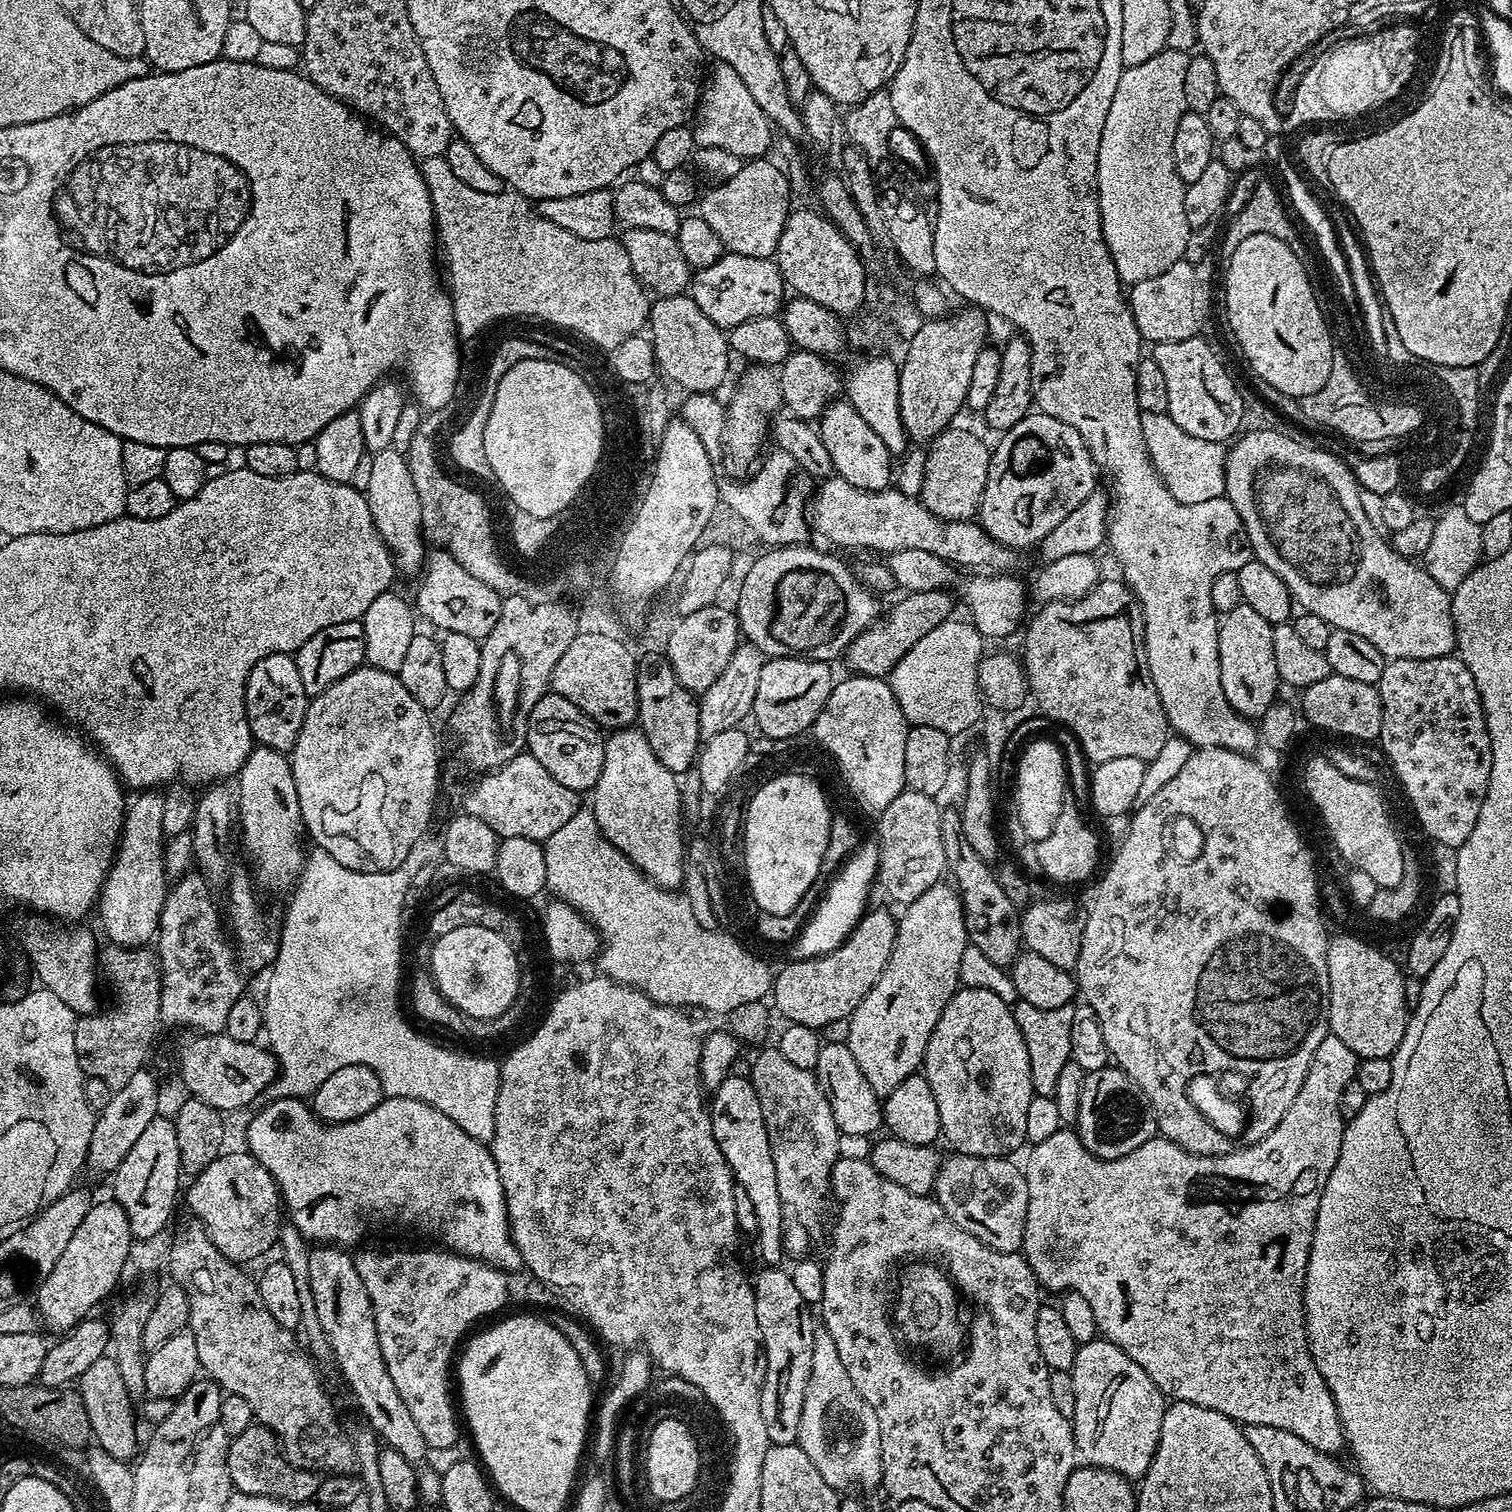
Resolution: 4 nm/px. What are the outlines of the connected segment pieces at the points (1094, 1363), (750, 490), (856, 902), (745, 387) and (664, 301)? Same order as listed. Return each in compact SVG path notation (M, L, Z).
M1103 1338L1077 1347L1071 1373L1074 1378L1072 1433L1076 1439L1079 1459L1093 1468L1105 1468L1117 1472L1129 1481L1139 1481L1146 1474L1158 1446L1166 1407L1164 1393L1158 1390L1158 1386L1154 1386L1150 1374L1146 1374L1146 1370L1142 1370L1138 1362L1131 1360L1117 1344L1111 1344Z
M773 449L750 480L721 475L717 479L721 503L735 512L739 521L767 547L791 547L801 543L808 530L808 503L814 490L814 480L800 469L792 455Z
M865 839L860 847L844 861L840 871L832 877L832 883L829 884L824 899L816 905L815 912L809 916L791 945L791 948L793 947L790 954L792 960L805 960L833 952L852 933L856 923L866 911L864 903L868 900L868 891L871 890L872 884L874 888L879 861L880 845L875 839Z
M765 365L749 367L739 382L730 402L728 401L724 420L725 449L734 452L732 458L738 462L739 473L747 470L748 466L759 457L759 450L770 432L772 419L783 407L779 377L775 371Z
M691 295L662 296L651 301L650 339L656 355L656 367L665 372L685 393L715 393L728 376L728 337L698 306Z

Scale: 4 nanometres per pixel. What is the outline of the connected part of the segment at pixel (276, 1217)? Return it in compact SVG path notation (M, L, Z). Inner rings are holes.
M225 1151L217 1160L210 1162L206 1170L199 1172L191 1183L186 1188L191 1215L226 1258L235 1262L256 1260L272 1247L277 1247L282 1225L280 1189L266 1166L259 1164L251 1152Z

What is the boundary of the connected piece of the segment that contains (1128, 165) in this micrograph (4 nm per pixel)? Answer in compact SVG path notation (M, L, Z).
M1169 46L1159 52L1154 58L1147 59L1138 66L1125 68L1118 78L1118 90L1114 90L1114 102L1110 102L1110 114L1106 114L1106 126L1102 126L1102 142L1098 146L1098 202L1100 203L1100 225L1106 246L1114 258L1114 266L1118 270L1118 278L1121 284L1131 286L1142 282L1142 278L1154 278L1154 274L1162 274L1162 270L1170 270L1174 262L1184 259L1186 242L1190 233L1186 222L1186 210L1184 209L1185 185L1178 178L1174 170L1174 130L1178 130L1178 118L1186 110L1186 97L1182 91L1182 82L1186 78L1186 66L1188 65L1189 53L1179 52L1175 46Z

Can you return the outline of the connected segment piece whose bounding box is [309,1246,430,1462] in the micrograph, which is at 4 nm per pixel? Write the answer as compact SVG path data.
M316 1246L309 1254L309 1284L313 1290L315 1309L318 1319L329 1339L334 1367L340 1371L344 1384L350 1395L356 1399L360 1407L363 1423L370 1425L387 1447L394 1449L402 1458L419 1462L430 1452L426 1438L422 1438L422 1430L418 1430L406 1402L402 1402L402 1394L398 1394L398 1386L394 1386L394 1378L390 1378L390 1370L386 1370L386 1358L382 1358L382 1346L378 1342L378 1326L374 1322L374 1306L370 1294L366 1294L366 1286L362 1282L362 1274L358 1274L355 1259L347 1256L340 1246Z

